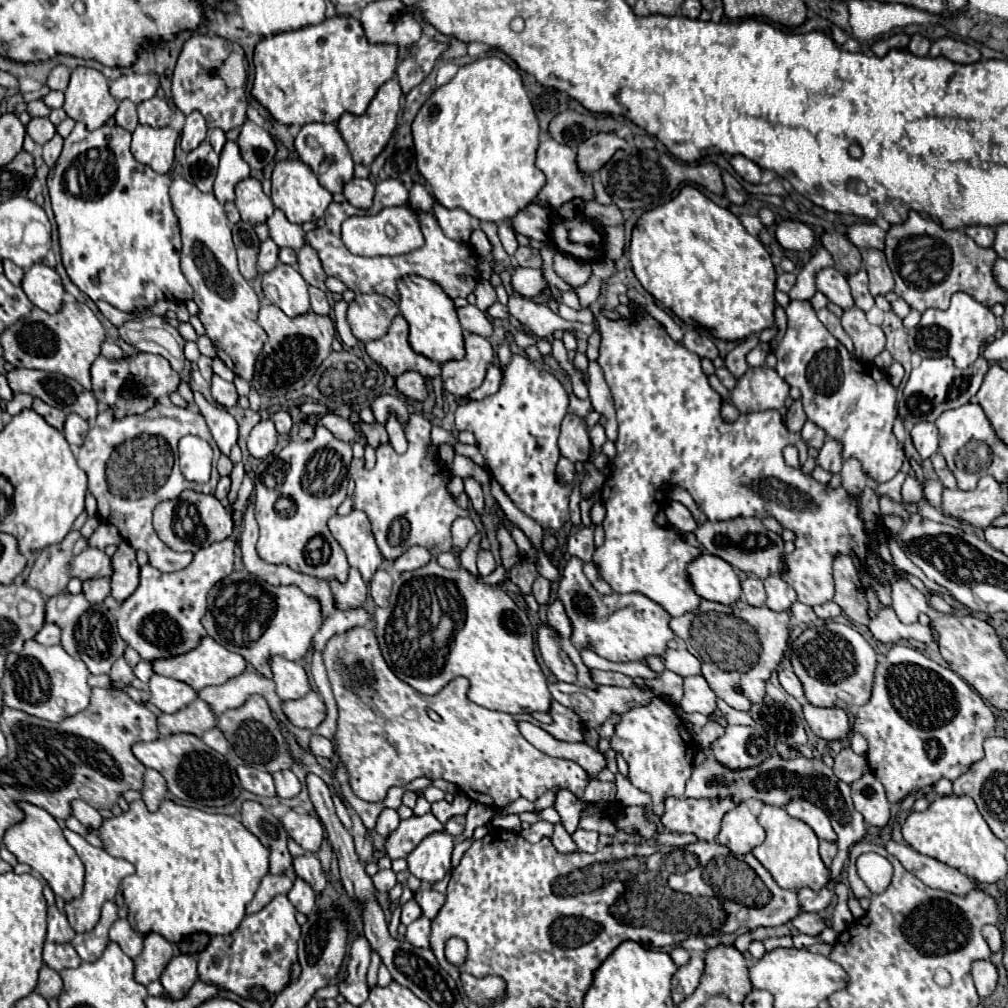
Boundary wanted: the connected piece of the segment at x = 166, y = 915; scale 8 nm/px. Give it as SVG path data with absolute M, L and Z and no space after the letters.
M133 801L129 811L105 819L103 825L93 831L105 845L105 849L123 857L135 865L133 875L121 883L124 900L129 907L131 927L139 935L159 933L171 943L179 943L185 935L207 933L207 935L229 935L237 931L245 917L245 907L253 899L261 879L269 873L269 849L249 833L239 819L219 813L203 813L173 801L163 801L155 813L147 811L143 801Z

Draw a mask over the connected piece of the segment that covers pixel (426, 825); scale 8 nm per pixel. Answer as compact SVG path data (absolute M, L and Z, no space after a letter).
M427 813L423 817L409 817L403 819L399 829L391 833L387 839L387 855L391 859L405 859L427 835L435 831L445 831L445 827L437 821L433 813Z

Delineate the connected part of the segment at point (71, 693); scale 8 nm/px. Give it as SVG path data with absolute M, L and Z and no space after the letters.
M27 641L21 653L9 653L5 675L1 679L3 703L47 721L63 721L89 705L91 687L87 685L89 669L81 659L73 659L61 645L45 647L37 641Z

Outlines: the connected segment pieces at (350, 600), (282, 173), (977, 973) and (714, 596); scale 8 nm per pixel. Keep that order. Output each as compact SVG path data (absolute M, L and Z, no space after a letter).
M349 569L349 577L345 583L331 581L329 585L337 609L355 609L361 607L367 599L367 583L359 577L357 569Z
M293 159L279 161L277 167L273 169L271 181L273 181L271 199L273 199L275 207L281 209L291 223L301 225L307 221L317 221L325 215L325 209L331 203L331 193L321 187L321 183L313 175L313 171L303 161L293 161Z
M975 961L975 965L971 967L971 975L973 975L975 987L977 987L977 993L981 999L989 997L995 991L999 975L991 961Z
M699 555L689 569L695 593L701 599L733 605L741 599L741 583L731 565L715 555Z

